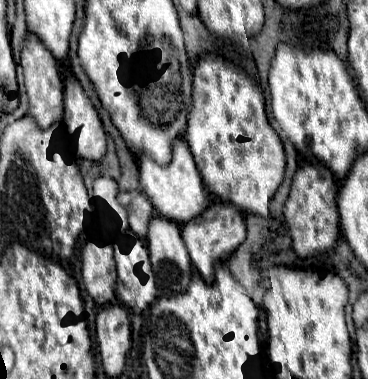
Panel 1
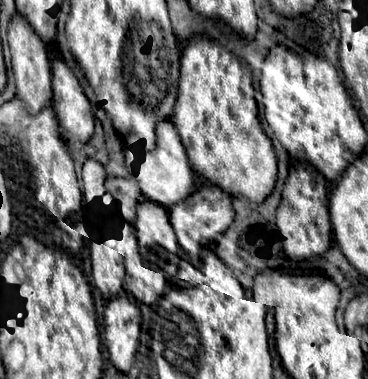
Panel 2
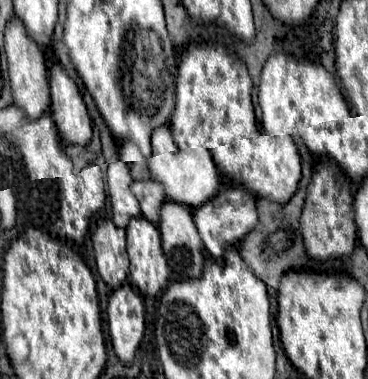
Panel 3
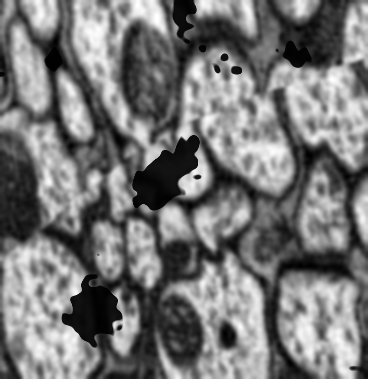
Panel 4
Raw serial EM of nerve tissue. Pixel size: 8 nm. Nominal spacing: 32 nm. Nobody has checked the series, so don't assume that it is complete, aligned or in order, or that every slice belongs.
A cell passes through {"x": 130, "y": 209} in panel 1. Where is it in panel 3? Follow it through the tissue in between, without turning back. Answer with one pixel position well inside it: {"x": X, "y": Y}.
{"x": 151, "y": 194}

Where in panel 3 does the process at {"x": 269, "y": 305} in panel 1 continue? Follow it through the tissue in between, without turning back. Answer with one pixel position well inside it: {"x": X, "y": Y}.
{"x": 320, "y": 318}

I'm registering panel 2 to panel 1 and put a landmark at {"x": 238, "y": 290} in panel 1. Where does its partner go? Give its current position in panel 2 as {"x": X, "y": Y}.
{"x": 225, "y": 274}

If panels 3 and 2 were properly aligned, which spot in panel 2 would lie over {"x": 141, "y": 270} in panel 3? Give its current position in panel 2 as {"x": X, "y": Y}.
{"x": 138, "y": 278}

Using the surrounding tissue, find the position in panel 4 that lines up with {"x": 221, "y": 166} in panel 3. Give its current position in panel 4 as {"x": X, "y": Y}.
{"x": 217, "y": 164}

